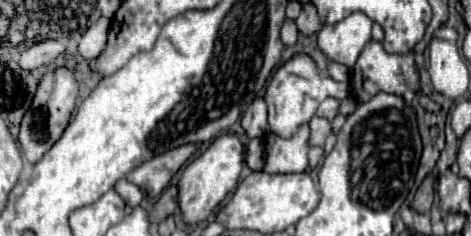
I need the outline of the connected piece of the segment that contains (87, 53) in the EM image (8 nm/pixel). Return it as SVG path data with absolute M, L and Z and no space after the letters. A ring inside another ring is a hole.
M99 20L97 24L93 24L93 28L89 28L81 42L79 42L79 54L85 60L93 60L97 58L107 42L107 30L109 30L109 20Z

